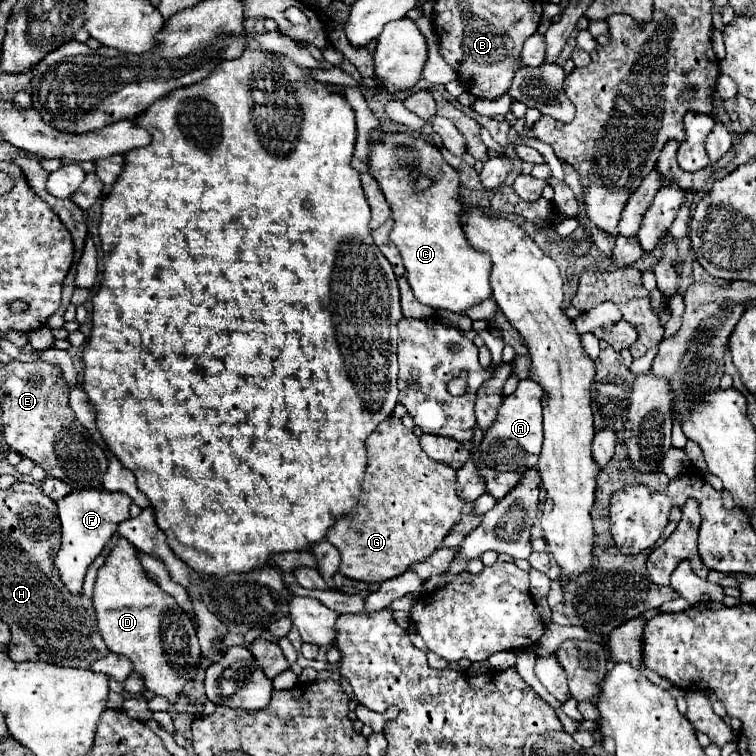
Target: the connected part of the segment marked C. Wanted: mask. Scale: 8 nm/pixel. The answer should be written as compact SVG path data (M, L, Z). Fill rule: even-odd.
M384 133L382 139L382 145L372 145L368 167L392 207L396 223L390 239L400 249L414 297L432 309L464 315L470 307L488 299L492 287L488 283L490 265L484 265L480 259L482 253L474 251L458 223L458 211L462 207L458 201L458 171L426 139L416 139L406 133ZM418 175L436 179L436 183L426 191L414 191L410 179Z

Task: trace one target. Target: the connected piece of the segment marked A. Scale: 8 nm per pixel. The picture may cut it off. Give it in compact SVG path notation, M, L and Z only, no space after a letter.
M524 379L518 383L518 389L504 397L500 407L498 419L486 431L484 441L480 443L480 459L496 469L496 471L520 471L532 469L538 465L538 455L542 447L542 405L544 403L544 389L538 387L532 379Z

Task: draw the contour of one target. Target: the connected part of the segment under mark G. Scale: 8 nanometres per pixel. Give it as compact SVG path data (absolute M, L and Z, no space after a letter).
M388 417L382 421L366 439L368 449L368 467L362 483L362 493L356 509L348 515L340 517L330 529L326 539L338 547L342 555L340 573L358 579L358 581L386 581L402 575L412 563L426 559L432 551L436 551L446 539L448 531L456 523L460 523L464 499L456 495L456 469L446 463L436 463L424 455L418 437L414 431L402 425L402 419Z

